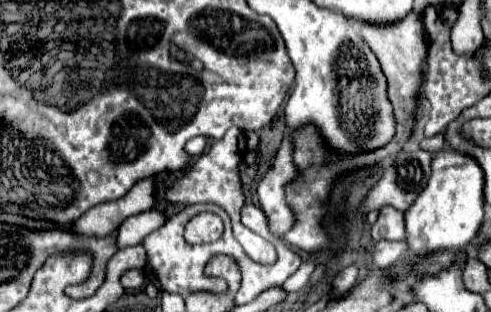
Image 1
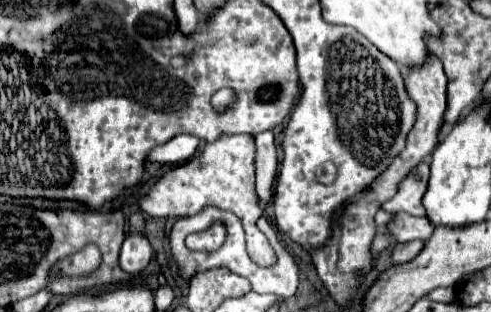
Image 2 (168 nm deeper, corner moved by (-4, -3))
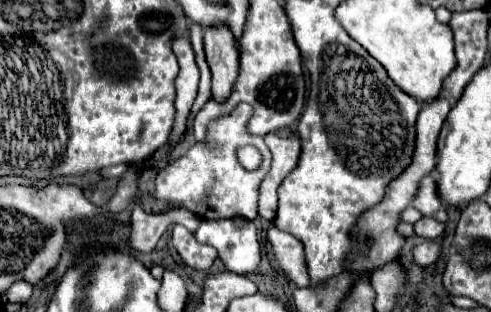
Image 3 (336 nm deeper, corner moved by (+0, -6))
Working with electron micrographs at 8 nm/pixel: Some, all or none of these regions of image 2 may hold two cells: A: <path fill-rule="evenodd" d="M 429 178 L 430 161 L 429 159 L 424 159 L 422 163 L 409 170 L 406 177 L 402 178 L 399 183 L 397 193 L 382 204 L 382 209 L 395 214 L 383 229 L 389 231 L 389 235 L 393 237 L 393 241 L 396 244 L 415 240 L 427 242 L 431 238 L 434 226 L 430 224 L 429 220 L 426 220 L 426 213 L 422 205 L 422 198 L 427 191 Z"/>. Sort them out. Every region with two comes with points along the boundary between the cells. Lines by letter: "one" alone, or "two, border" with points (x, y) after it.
A: two, border (395, 214), (404, 211), (415, 216), (425, 216)

